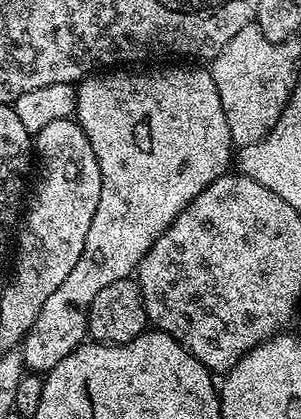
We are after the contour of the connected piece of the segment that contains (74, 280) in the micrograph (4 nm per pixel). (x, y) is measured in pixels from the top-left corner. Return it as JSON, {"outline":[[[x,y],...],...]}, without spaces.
{"outline":[[[167,67],[149,73],[123,72],[127,71],[99,73],[88,76],[76,88],[75,117],[80,127],[83,128],[83,134],[86,135],[93,147],[95,162],[97,163],[97,167],[101,167],[101,183],[103,187],[101,189],[101,199],[93,217],[93,223],[89,225],[89,235],[85,241],[85,251],[77,263],[77,267],[73,267],[73,271],[69,273],[69,279],[65,279],[65,283],[61,283],[61,287],[45,301],[45,307],[42,308],[37,323],[33,323],[31,330],[23,336],[23,344],[21,346],[23,363],[35,375],[46,375],[50,369],[57,367],[63,359],[88,340],[87,324],[89,323],[89,309],[93,301],[97,299],[97,295],[101,295],[101,291],[105,291],[105,287],[109,287],[113,283],[128,280],[138,270],[139,265],[143,262],[143,256],[155,245],[155,240],[179,218],[179,214],[186,210],[188,203],[197,195],[201,195],[201,191],[205,191],[205,187],[209,187],[218,177],[224,176],[230,170],[227,168],[230,165],[232,168],[233,165],[233,142],[230,135],[229,119],[225,118],[224,107],[221,106],[221,97],[217,92],[217,85],[213,82],[213,77],[208,68]]]}

